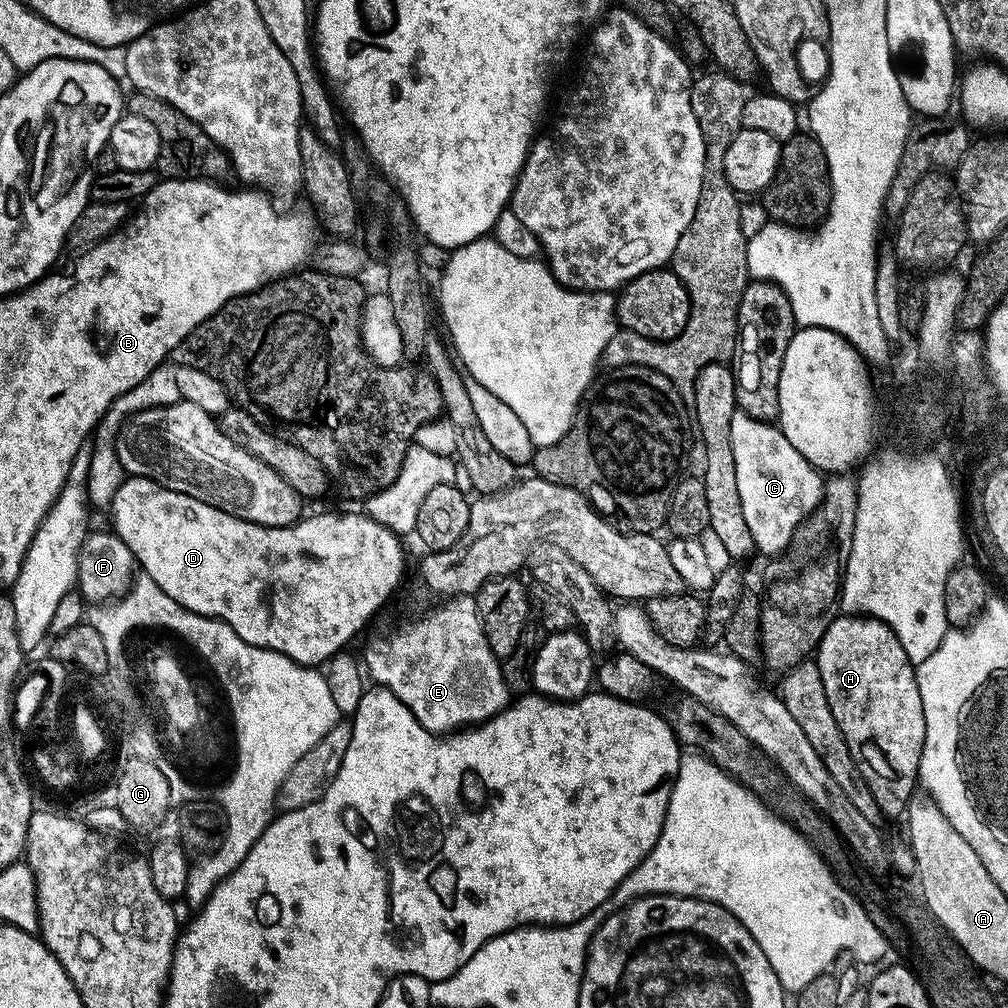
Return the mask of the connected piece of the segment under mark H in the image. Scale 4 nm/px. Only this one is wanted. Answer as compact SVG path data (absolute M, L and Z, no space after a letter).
M840 614L820 639L814 653L814 661L821 671L827 701L838 728L849 746L850 754L868 784L874 801L885 817L905 815L908 801L918 786L920 759L926 736L926 714L922 710L922 694L918 694L916 665L906 658L902 642L890 630L890 626L872 616Z

